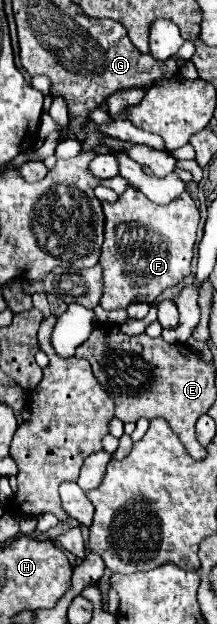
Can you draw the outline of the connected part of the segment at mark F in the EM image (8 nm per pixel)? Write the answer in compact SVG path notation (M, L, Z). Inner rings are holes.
M128 187L116 203L102 203L102 207L106 215L100 255L100 265L104 269L102 309L126 309L138 301L154 303L164 289L176 287L190 275L200 211L188 193L182 193L182 197L176 197L168 205L154 205L134 187Z

